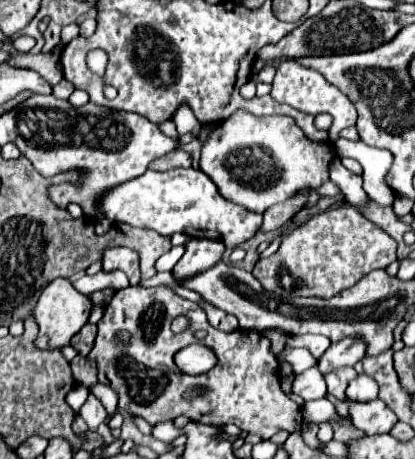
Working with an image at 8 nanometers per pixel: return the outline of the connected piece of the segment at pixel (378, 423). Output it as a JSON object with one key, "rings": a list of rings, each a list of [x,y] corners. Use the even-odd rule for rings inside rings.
{"rings":[[[345,398],[345,402],[349,404],[349,416],[351,416],[353,426],[359,428],[359,430],[363,430],[369,436],[373,436],[373,434],[385,434],[397,422],[395,412],[389,410],[387,404],[381,402],[381,400],[353,402],[353,400]]]}

